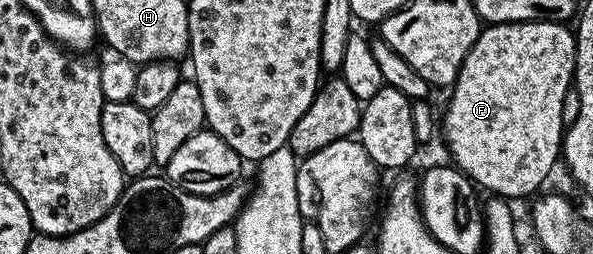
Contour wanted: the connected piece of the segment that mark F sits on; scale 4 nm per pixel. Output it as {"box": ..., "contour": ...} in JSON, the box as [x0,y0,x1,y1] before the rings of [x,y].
{"box":[442,21,576,201],"contour":[[[550,21],[485,26],[462,61],[450,91],[452,96],[448,99],[448,108],[444,111],[442,131],[444,127],[444,139],[452,154],[451,162],[477,188],[485,187],[493,196],[509,201],[517,201],[523,195],[535,196],[547,181],[556,159],[558,163],[562,155],[561,143],[566,130],[562,105],[574,83],[575,65],[576,36],[571,26]]]}

